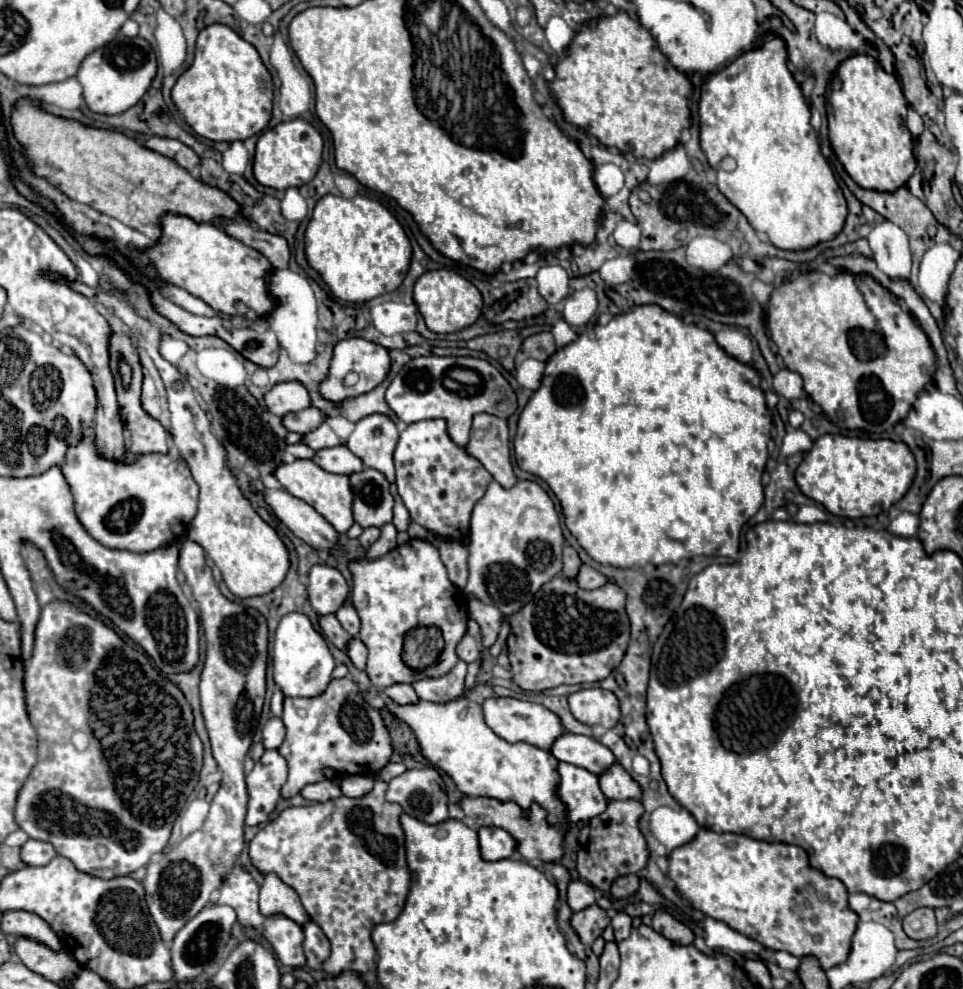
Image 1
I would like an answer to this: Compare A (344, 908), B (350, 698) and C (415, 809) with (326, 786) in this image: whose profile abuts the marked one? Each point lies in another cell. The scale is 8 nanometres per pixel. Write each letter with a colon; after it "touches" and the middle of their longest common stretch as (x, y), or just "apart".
A: touches (326, 800)
B: touches (310, 783)
C: apart

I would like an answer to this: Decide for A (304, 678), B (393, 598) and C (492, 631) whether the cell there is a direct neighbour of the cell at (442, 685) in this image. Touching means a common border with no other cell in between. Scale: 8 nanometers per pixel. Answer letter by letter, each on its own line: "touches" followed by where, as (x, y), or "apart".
A: apart
B: touches (436, 677)
C: apart

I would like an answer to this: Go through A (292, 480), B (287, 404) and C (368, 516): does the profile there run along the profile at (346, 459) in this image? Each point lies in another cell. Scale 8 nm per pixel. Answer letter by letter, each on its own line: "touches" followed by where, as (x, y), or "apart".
A: touches (328, 471)
B: apart
C: touches (358, 471)

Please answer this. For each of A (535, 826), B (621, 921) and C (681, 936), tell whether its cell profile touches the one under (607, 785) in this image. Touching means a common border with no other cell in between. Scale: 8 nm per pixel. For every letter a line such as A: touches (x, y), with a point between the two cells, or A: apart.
A: apart
B: apart
C: apart

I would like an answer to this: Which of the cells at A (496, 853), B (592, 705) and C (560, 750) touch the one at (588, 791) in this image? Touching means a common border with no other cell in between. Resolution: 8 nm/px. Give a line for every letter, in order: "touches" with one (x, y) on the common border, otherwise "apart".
A: apart
B: apart
C: touches (580, 767)

